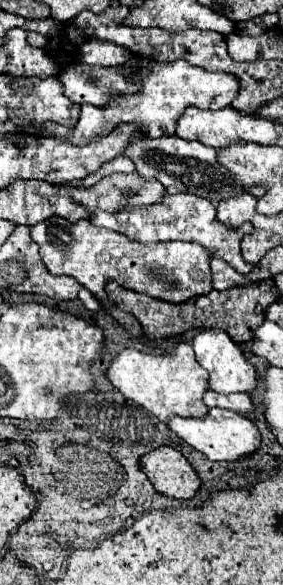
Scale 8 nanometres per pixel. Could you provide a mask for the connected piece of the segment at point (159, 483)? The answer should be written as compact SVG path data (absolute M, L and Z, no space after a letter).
M159 446L141 456L141 470L151 480L153 488L169 498L193 498L201 480L187 458L171 446Z

